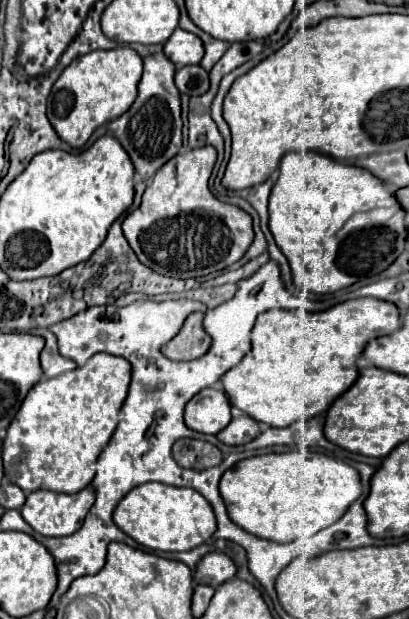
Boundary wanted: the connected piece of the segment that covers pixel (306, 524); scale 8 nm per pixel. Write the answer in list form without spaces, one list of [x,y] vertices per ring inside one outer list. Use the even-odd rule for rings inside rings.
[[[300,451],[244,459],[222,475],[218,489],[230,519],[238,527],[276,543],[294,541],[298,535],[314,535],[336,523],[362,495],[360,477],[348,463],[322,453],[302,455]]]

